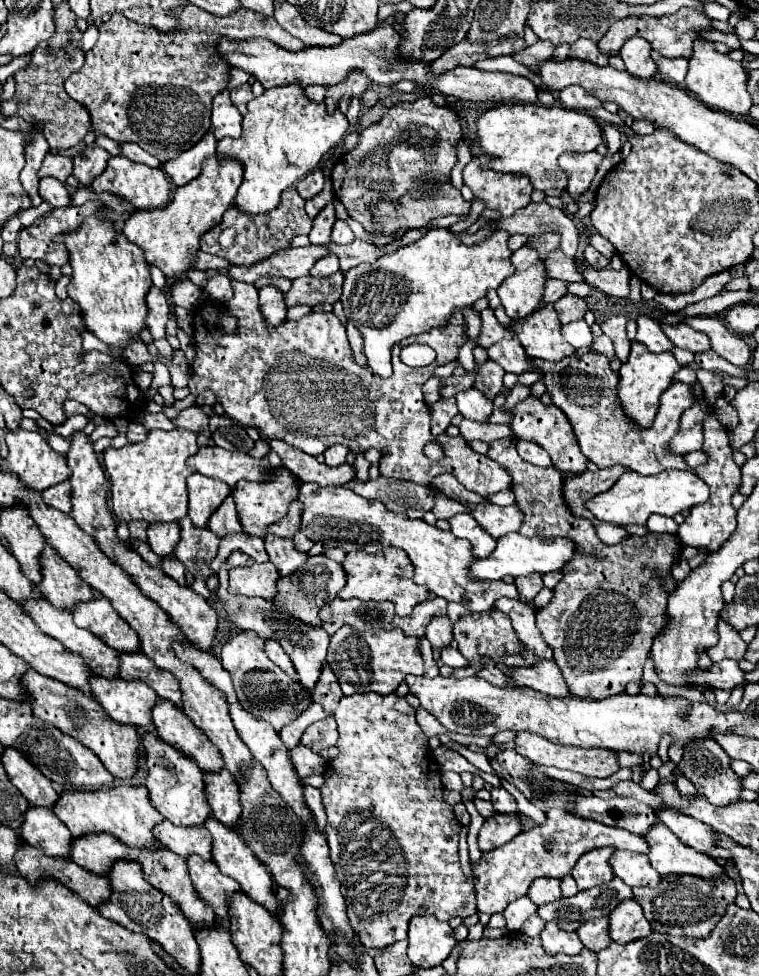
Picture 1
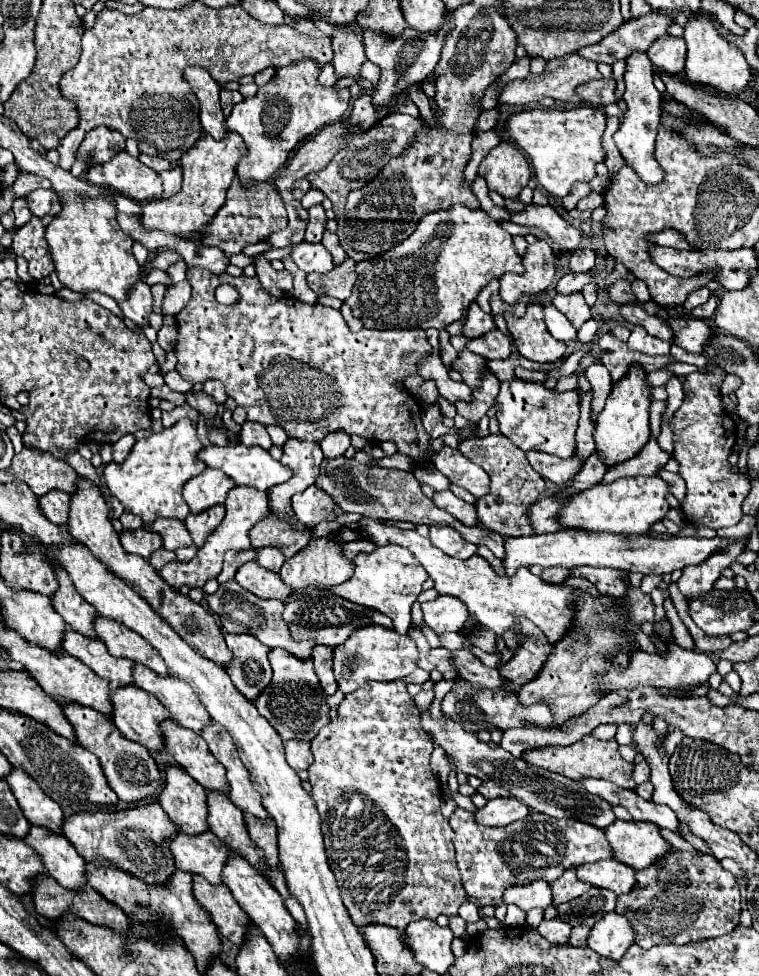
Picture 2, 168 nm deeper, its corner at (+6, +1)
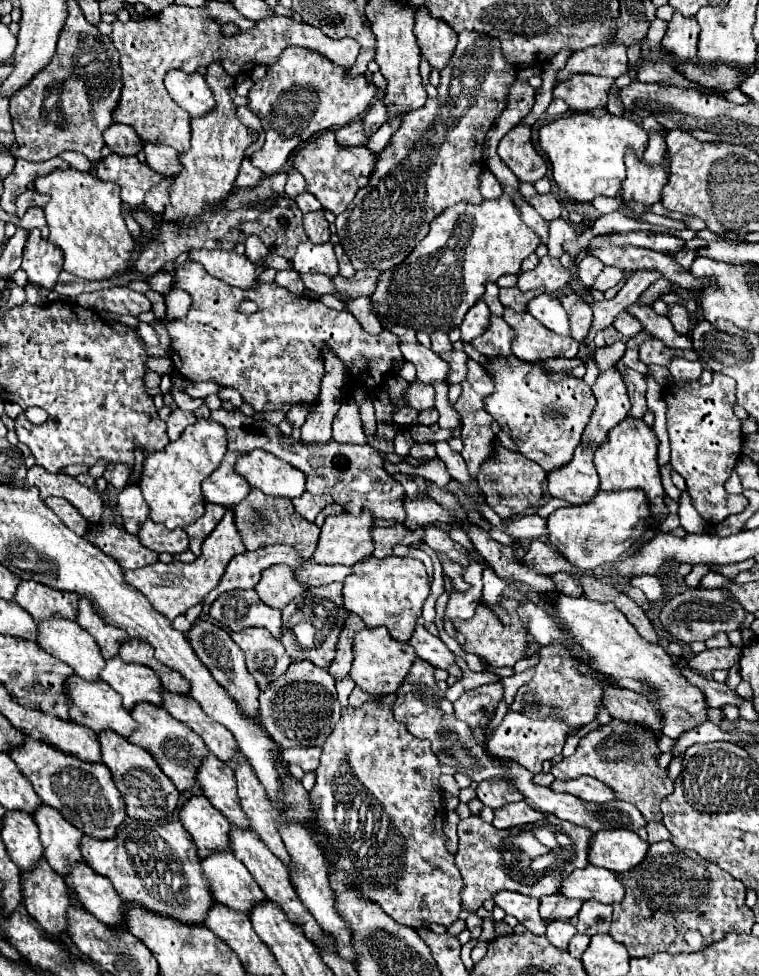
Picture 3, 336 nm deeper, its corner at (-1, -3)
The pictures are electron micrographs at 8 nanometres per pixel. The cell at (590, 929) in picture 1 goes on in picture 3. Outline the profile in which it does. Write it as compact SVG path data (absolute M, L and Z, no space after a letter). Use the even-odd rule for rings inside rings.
M575 934L573 938L571 938L571 942L569 942L569 948L567 948L567 952L571 954L571 956L575 956L575 958L579 958L581 956L581 952L589 946L589 936L587 934Z

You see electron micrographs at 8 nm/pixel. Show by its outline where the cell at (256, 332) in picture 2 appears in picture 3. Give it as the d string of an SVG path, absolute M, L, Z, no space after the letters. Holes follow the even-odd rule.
M187 260L185 264L179 264L179 266L175 268L173 286L175 286L175 288L181 288L183 292L187 292L187 294L191 296L191 300L193 300L189 312L187 312L183 318L175 318L175 320L173 320L173 318L167 318L167 316L163 318L163 320L165 320L165 328L167 328L169 336L171 336L171 360L173 360L173 368L175 368L185 380L189 380L189 382L209 382L209 380L211 380L211 382L217 382L217 384L221 384L221 386L231 386L231 388L235 388L235 390L243 396L243 400L245 400L247 404L251 404L251 406L255 408L255 412L259 412L259 414L265 414L265 412L269 412L269 410L289 410L289 408L295 406L295 404L307 404L307 406L315 406L315 404L317 404L317 400L319 400L319 382L321 382L321 378L323 378L323 356L321 356L321 348L323 348L323 346L333 348L333 350L337 352L337 356L339 356L339 358L345 362L345 366L349 368L351 378L353 378L353 380L361 380L361 384L363 384L365 388L369 388L369 390L381 386L383 376L385 376L387 372L391 372L391 370L397 370L399 362L403 360L403 354L401 354L401 350L399 350L399 338L397 338L395 334L391 334L389 330L383 330L381 334L371 336L369 332L365 332L365 330L359 326L359 322L355 320L355 316L353 316L351 312L345 312L345 310L331 310L331 308L327 308L321 300L309 298L309 296L291 294L287 288L283 288L283 286L279 286L279 284L257 284L253 290L241 290L241 288L235 288L235 286L223 284L223 280L217 280L217 278L213 278L211 274L207 274L201 264L195 264L193 260ZM243 300L255 302L255 304L259 306L259 312L255 312L255 314L241 314L241 312L239 312L239 304L241 304Z

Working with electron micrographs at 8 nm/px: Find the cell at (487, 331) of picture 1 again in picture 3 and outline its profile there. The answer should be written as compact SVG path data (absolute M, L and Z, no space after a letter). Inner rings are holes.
M479 300L479 304L475 304L475 308L471 308L471 312L467 312L463 324L459 326L461 340L471 342L475 336L485 332L487 326L489 326L489 308L483 300Z

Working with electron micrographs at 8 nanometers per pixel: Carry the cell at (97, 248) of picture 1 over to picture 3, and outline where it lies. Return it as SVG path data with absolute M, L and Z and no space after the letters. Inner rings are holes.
M71 166L65 170L55 168L47 176L37 176L33 184L35 190L51 196L47 206L43 208L49 224L47 240L63 250L63 270L79 278L103 280L129 268L135 250L135 240L131 238L121 216L123 202L119 198L117 184L103 182L91 172L79 172Z

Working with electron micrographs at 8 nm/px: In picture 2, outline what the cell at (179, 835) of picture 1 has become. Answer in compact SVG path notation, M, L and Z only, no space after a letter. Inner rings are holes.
M210 830L196 836L178 832L178 836L168 842L168 846L174 856L174 864L180 870L202 874L212 884L222 882L220 874L228 858L228 848Z

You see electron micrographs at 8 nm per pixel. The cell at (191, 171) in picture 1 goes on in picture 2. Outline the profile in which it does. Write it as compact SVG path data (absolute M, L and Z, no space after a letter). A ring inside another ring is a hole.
M174 164L170 170L160 172L160 178L164 182L164 196L162 198L174 196L180 190L180 184L182 184L182 168L178 164Z

